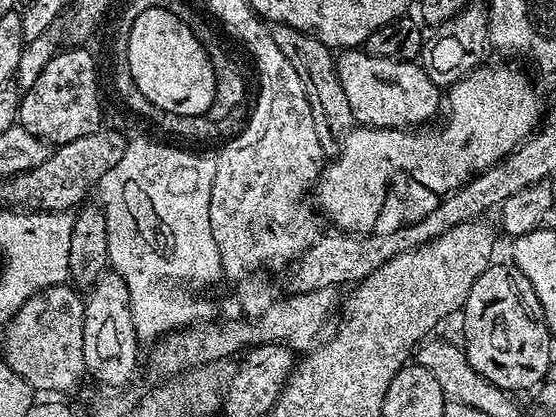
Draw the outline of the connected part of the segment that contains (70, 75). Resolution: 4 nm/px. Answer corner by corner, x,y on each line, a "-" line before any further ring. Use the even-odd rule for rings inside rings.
66,50
48,59
26,94
24,90
21,95
17,125
55,147
103,129
102,98
98,95
98,74
94,71
93,56
86,50

